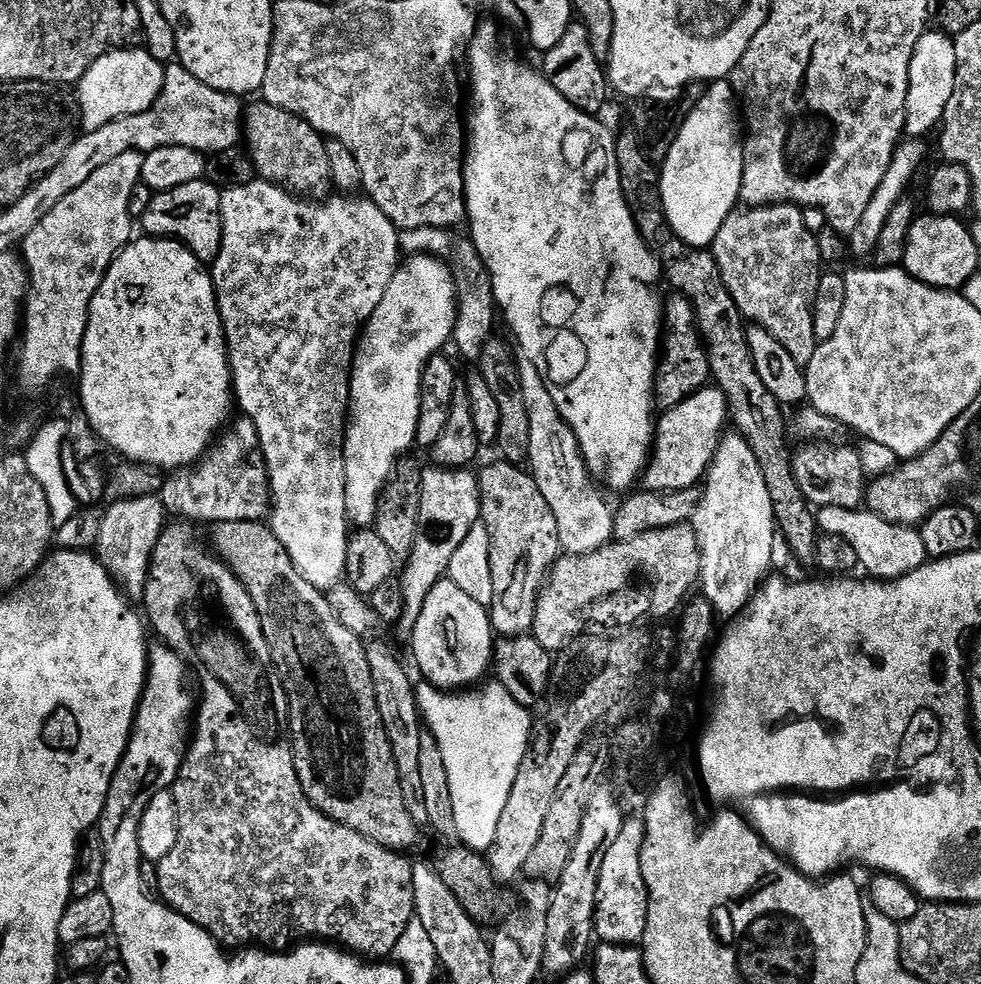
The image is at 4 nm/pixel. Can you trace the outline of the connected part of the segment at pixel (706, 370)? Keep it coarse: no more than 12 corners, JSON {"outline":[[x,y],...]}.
{"outline":[[685,296],[664,302],[654,400],[678,406],[712,380]]}

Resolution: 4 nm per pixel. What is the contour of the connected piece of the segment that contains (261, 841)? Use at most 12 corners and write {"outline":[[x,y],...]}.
{"outline":[[192,522],[142,601],[200,691],[170,789],[228,950],[393,955],[413,861],[294,766],[244,583]]}

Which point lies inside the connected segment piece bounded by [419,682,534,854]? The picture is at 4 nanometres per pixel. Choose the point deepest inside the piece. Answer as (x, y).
(484, 736)

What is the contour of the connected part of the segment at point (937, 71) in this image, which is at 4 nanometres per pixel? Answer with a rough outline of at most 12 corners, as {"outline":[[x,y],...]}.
{"outline":[[925,30],[910,58],[904,130],[941,127],[956,81],[956,41]]}

